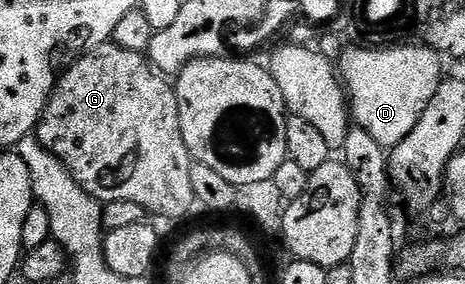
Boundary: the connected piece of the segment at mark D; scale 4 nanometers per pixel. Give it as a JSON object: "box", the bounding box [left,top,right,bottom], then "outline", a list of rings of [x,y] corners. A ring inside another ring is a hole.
{"box":[340,45,443,149],"outline":[[[385,45],[380,49],[368,46],[357,47],[354,51],[346,50],[340,56],[341,75],[345,78],[345,87],[349,90],[349,103],[353,106],[356,126],[362,127],[386,149],[399,145],[415,129],[419,117],[429,108],[431,97],[435,97],[435,89],[439,89],[443,72],[441,72],[442,56],[428,45],[421,47],[401,47],[405,45]]]}

